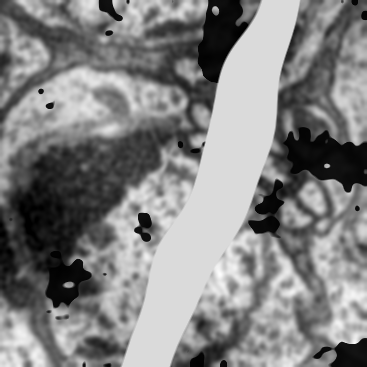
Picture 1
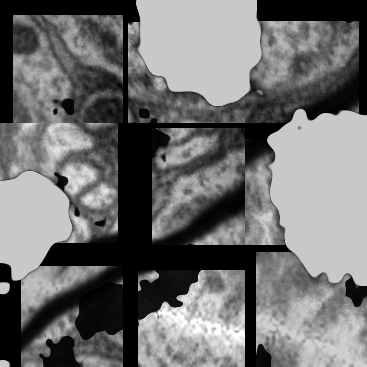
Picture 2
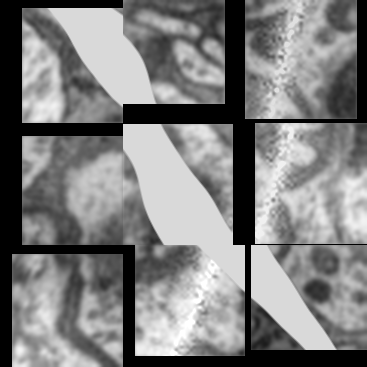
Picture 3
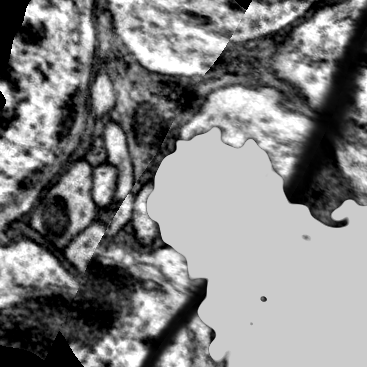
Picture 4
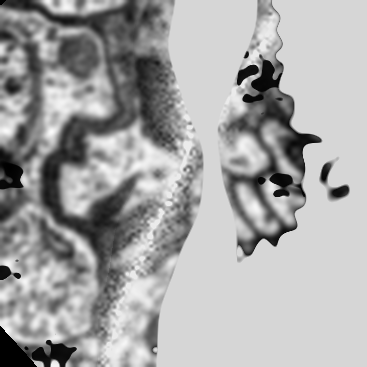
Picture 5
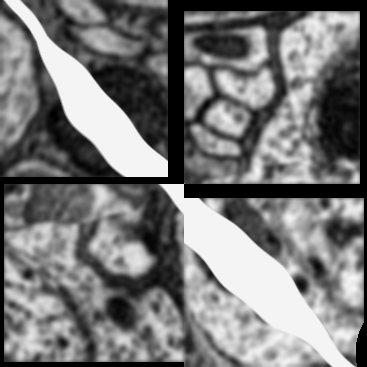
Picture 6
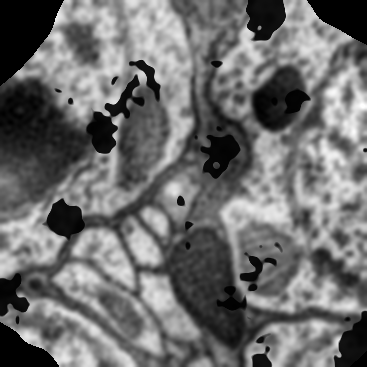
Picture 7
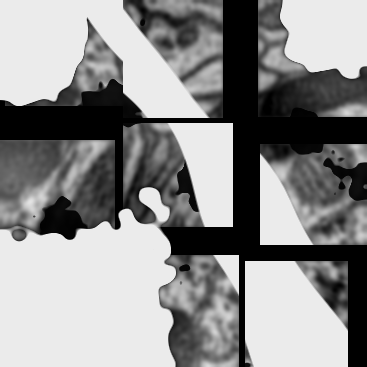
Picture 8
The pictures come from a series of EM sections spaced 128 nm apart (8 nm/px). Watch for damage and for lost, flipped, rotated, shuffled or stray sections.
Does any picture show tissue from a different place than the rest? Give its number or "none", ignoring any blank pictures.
none

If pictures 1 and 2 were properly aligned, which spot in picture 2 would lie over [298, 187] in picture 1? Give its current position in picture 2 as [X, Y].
[84, 170]

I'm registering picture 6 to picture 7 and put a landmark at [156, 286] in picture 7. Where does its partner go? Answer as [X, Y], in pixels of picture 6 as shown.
[162, 67]

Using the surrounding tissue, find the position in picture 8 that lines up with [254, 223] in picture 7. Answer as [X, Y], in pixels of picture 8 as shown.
[305, 200]

